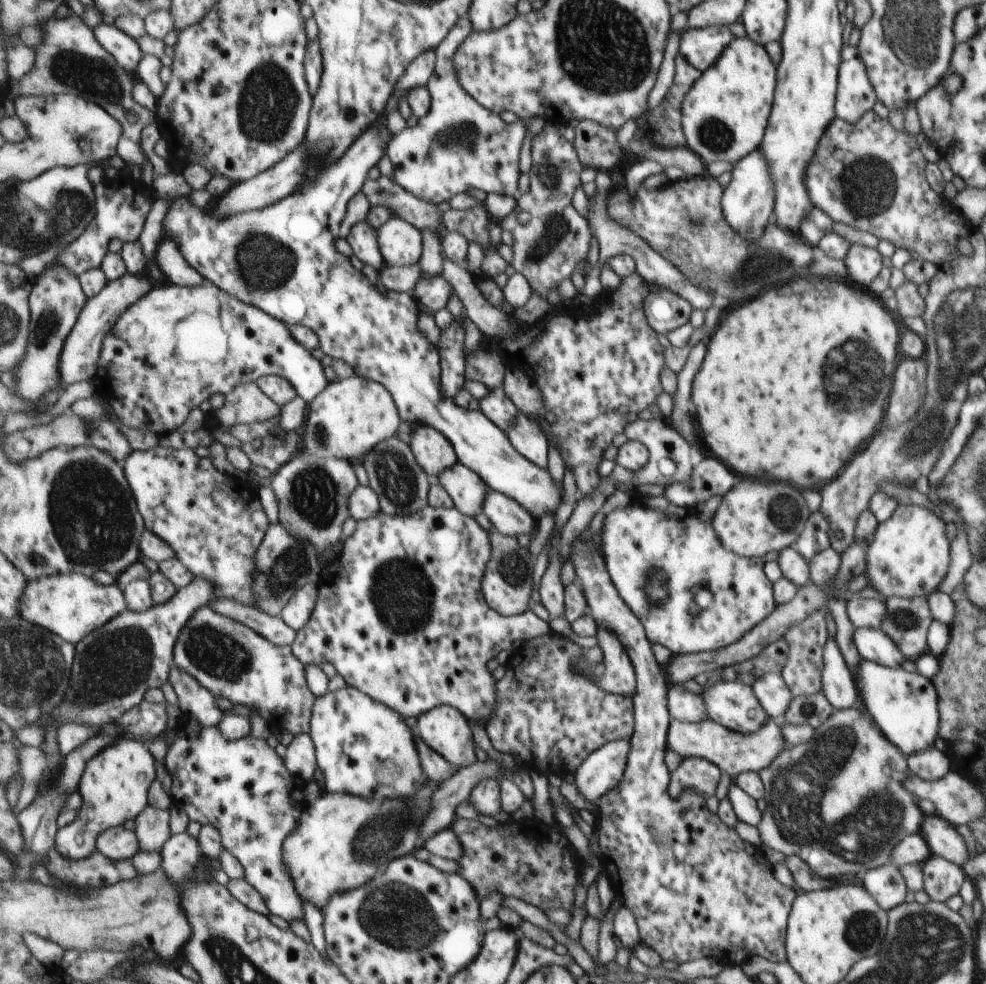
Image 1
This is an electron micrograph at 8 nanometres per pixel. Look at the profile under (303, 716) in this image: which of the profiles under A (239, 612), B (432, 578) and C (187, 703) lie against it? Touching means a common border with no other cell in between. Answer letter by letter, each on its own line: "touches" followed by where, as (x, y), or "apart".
A: touches (247, 626)
B: touches (296, 657)
C: touches (195, 679)

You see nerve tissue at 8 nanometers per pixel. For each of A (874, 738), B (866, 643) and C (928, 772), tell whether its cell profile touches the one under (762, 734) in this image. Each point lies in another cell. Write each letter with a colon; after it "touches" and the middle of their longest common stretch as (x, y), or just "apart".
A: touches (773, 761)
B: apart
C: apart

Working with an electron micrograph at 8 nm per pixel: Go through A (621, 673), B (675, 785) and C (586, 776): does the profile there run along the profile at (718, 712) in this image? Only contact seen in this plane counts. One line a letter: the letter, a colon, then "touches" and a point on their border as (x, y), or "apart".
A: apart
B: apart
C: apart

